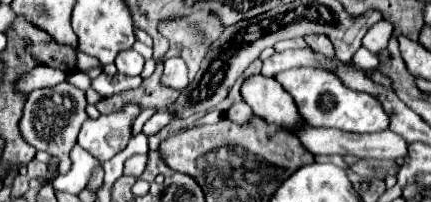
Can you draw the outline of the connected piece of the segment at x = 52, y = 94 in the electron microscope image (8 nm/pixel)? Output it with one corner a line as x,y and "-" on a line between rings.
63,81
55,87
35,89
29,93
29,99
25,103
25,111
19,121
21,135
27,139
27,143
35,145
37,151
47,151
51,157
57,157
61,175
65,175
69,171
69,167
71,167
69,151
77,143
77,135
81,131
81,125
89,119
85,107
87,107
85,91
71,85
69,81

